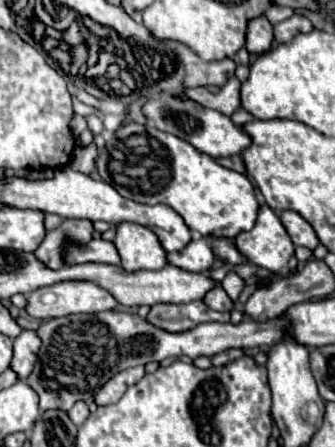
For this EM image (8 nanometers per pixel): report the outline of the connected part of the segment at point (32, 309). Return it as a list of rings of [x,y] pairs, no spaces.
[[[68,280],[34,290],[28,298],[26,312],[34,318],[56,318],[68,314],[94,314],[114,310],[118,300],[90,280]]]

